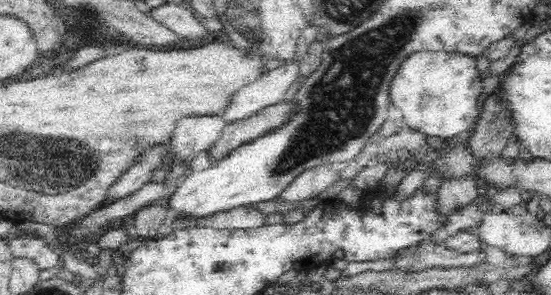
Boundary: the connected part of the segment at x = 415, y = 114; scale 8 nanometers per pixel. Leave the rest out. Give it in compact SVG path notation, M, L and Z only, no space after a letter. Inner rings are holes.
M443 50L410 54L400 63L389 87L390 101L401 109L403 123L443 139L468 131L478 115L477 97L482 92L475 61L473 56Z

